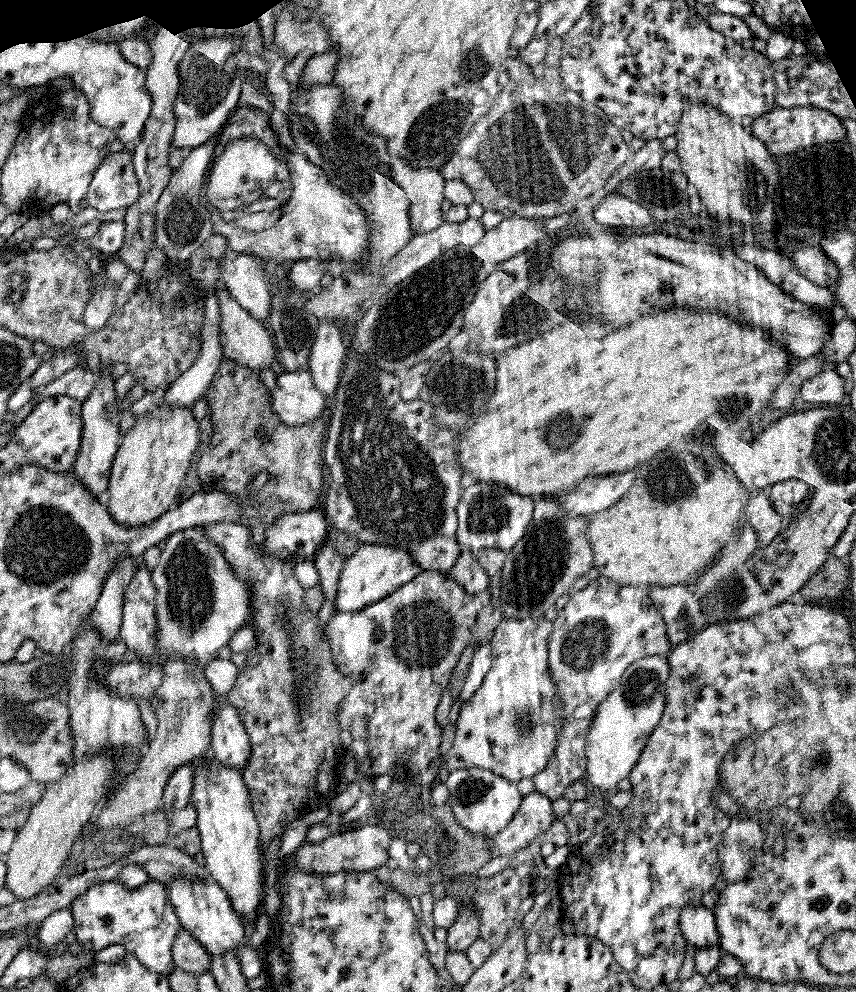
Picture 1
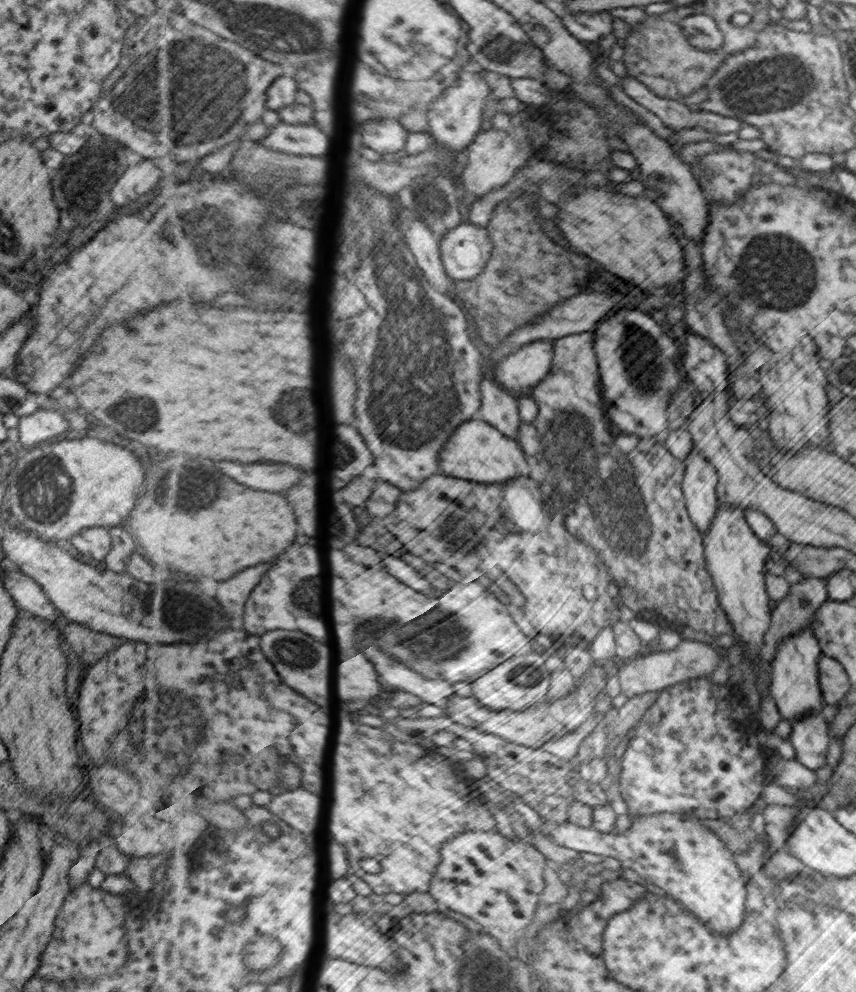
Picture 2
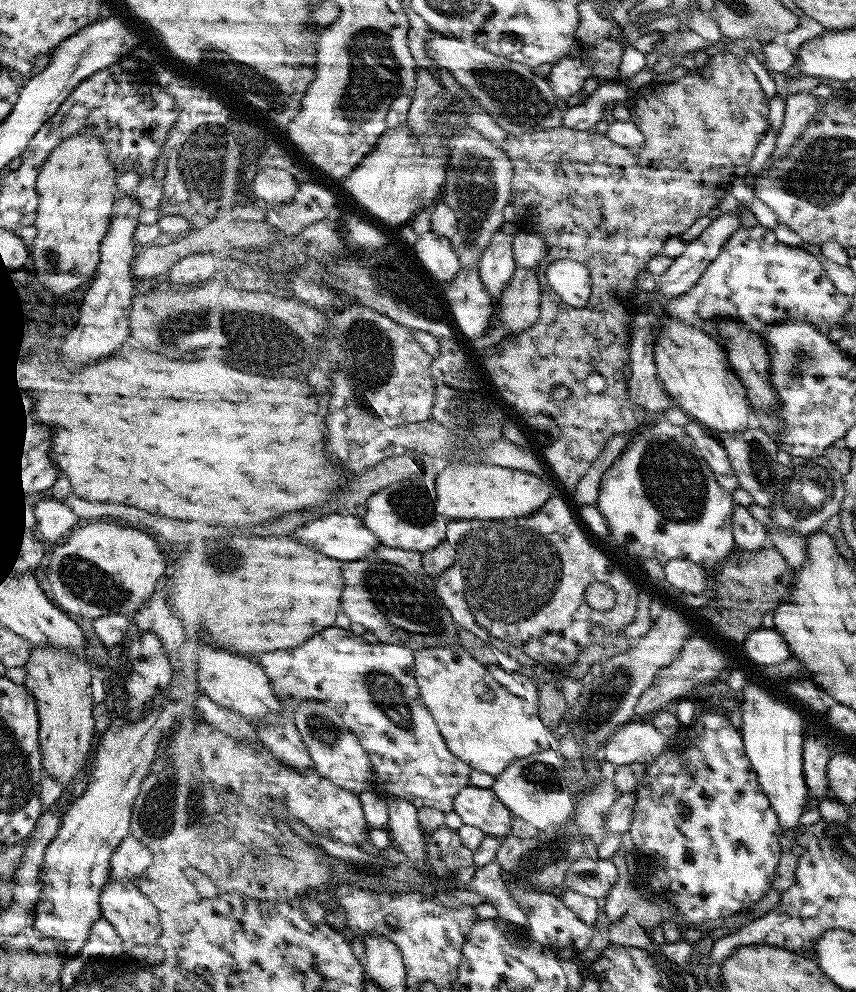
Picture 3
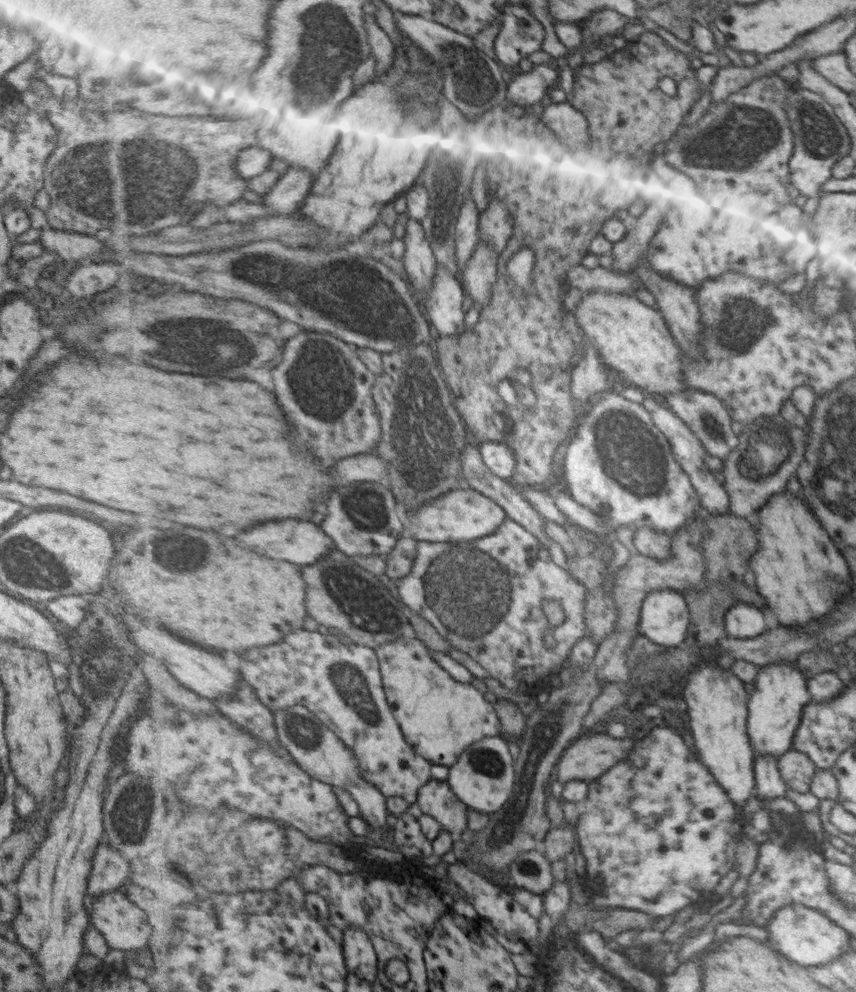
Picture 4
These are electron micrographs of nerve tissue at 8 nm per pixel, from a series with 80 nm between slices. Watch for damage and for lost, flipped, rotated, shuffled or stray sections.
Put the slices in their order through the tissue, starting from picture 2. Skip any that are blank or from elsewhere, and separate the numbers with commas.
2, 1, 4, 3

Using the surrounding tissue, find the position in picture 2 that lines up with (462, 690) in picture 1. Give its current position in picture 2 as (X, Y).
(485, 581)

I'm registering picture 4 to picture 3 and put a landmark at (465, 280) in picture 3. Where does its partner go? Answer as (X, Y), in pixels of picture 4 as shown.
(436, 266)

